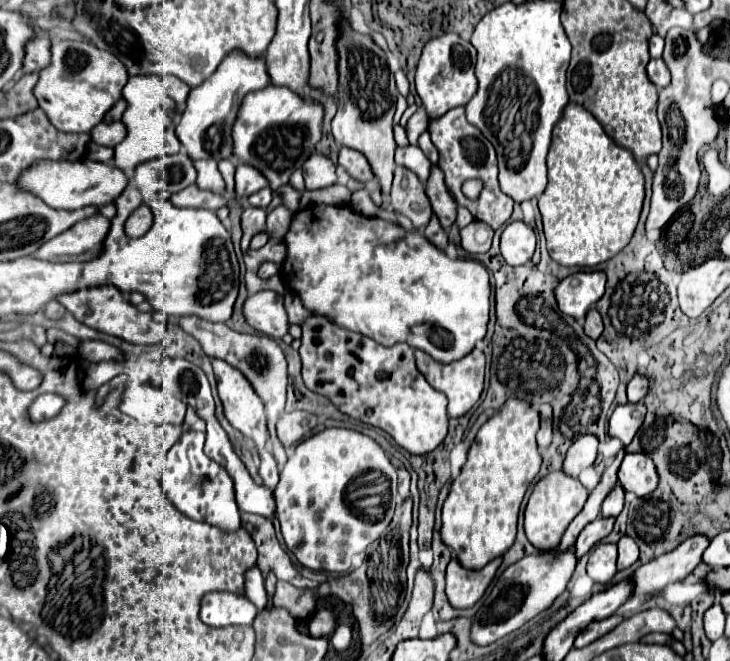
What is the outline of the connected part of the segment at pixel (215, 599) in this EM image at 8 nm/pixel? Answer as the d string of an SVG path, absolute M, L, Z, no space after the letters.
M209 592L201 600L201 620L213 628L235 624L252 626L257 612L255 604L247 602L243 594Z

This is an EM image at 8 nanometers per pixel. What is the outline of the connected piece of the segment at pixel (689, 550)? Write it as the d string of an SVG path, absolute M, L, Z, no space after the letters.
M687 538L673 552L667 552L643 566L639 566L633 576L633 594L653 594L663 590L671 582L683 580L703 556L703 550L709 546L707 538Z

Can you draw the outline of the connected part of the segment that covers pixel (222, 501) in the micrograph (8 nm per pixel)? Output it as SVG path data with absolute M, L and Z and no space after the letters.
M189 430L181 436L181 440L169 450L167 464L163 470L163 492L175 504L179 512L197 522L207 522L211 526L219 526L223 532L235 532L241 526L239 510L233 494L233 480L225 472L223 466L213 462L203 452L205 434Z

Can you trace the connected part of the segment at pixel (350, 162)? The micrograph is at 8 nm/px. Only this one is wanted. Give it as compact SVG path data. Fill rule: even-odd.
M341 148L339 150L339 166L343 166L351 174L351 178L355 178L363 184L373 180L373 172L371 172L369 162L365 160L365 156L351 150L351 148Z

